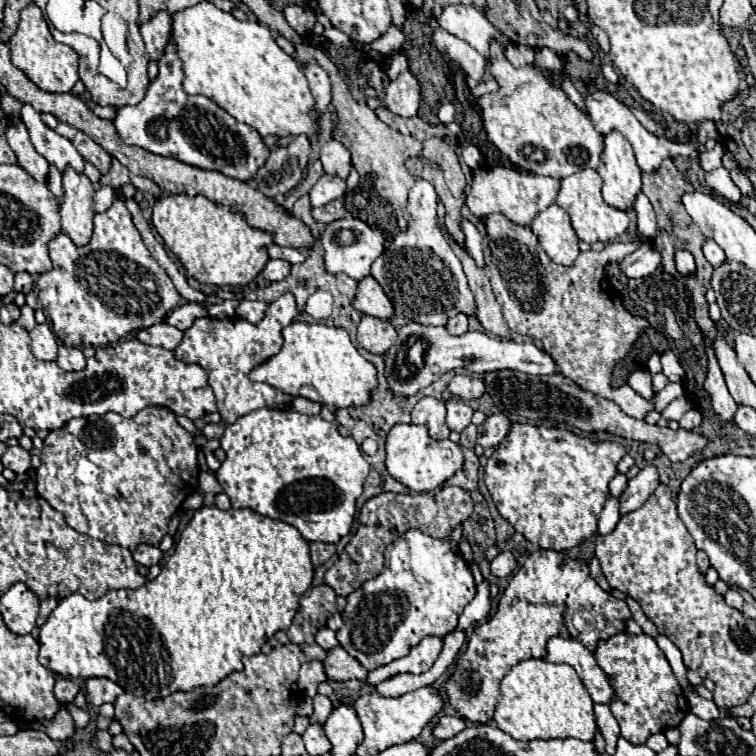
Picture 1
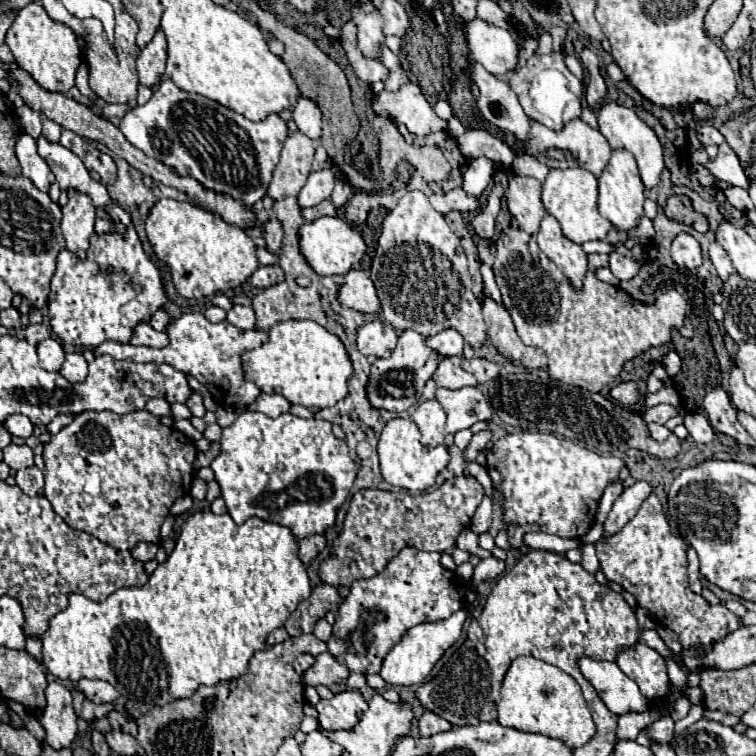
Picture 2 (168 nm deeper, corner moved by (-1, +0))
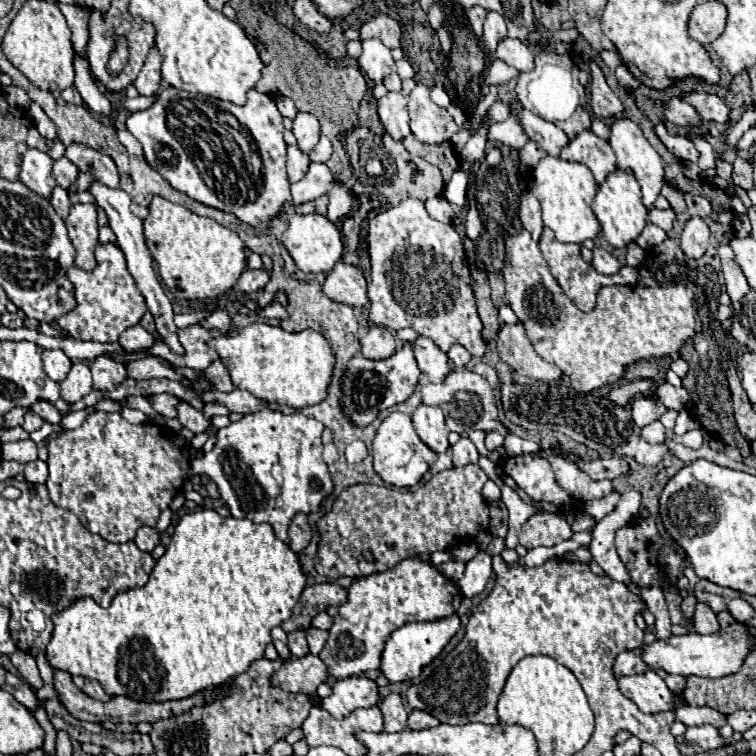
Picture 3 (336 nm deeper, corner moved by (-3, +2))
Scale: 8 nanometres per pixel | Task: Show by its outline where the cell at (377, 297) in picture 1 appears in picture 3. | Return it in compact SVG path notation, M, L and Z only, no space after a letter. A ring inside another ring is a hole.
M342 261L336 263L336 267L332 267L332 271L326 275L322 291L332 301L338 301L338 303L344 303L350 307L362 307L368 303L366 279L364 279L362 271L354 265L346 265Z

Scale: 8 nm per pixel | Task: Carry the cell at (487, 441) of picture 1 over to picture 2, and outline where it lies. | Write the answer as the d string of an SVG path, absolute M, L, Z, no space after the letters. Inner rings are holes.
M484 429L484 431L480 431L480 433L476 433L474 437L472 437L472 441L470 441L470 445L466 447L466 459L470 461L470 459L476 459L476 455L480 453L480 451L484 451L486 449L486 445L490 443L490 439L492 439L492 433L490 433L490 429Z

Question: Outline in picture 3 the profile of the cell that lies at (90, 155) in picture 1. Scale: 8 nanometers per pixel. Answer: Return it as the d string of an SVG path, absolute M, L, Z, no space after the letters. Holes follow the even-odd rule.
M72 143L66 149L66 157L78 167L78 171L90 173L96 183L104 183L106 187L112 187L112 189L118 187L118 171L114 161L108 155L98 153L86 145Z

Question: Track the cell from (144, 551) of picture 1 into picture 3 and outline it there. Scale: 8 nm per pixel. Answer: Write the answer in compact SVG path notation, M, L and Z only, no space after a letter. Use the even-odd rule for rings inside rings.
M140 527L140 531L136 533L134 543L138 545L138 549L150 553L160 543L160 533L154 527Z

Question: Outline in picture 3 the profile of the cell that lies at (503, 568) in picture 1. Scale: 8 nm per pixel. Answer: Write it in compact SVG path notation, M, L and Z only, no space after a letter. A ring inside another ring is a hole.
M478 551L474 559L466 563L466 571L458 581L458 587L464 597L476 597L484 591L488 579L492 575L492 557L486 551Z

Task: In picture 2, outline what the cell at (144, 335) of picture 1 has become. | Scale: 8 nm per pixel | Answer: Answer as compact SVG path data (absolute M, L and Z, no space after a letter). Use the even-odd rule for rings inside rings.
M140 323L134 329L134 335L130 339L132 345L148 345L148 347L166 347L166 341L170 341L166 337L166 333L160 333L156 329L152 329L150 323Z

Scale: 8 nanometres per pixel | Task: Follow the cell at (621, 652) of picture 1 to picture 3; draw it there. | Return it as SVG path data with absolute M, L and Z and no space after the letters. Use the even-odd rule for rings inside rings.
M624 651L614 661L614 675L616 677L638 675L638 673L644 673L646 669L648 669L648 665L640 659L640 655L636 651Z

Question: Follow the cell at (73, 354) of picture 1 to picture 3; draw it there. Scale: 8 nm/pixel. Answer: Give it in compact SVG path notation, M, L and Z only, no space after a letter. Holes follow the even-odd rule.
M74 363L68 377L60 383L60 397L74 405L92 391L92 375L86 363Z

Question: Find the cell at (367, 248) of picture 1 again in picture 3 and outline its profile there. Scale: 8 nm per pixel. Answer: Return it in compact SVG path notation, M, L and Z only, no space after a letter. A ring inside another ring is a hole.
M318 213L292 215L288 219L288 229L282 233L282 243L294 259L296 267L308 273L328 273L342 259L344 251L344 241L338 227Z

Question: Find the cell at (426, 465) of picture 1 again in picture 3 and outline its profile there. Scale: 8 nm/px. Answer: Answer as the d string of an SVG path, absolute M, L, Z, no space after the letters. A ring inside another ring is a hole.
M394 411L382 421L382 425L376 431L376 437L372 441L372 457L374 457L374 471L380 475L384 483L396 487L412 487L422 479L422 475L428 471L428 467L436 461L438 455L420 441L418 433L412 427L410 415Z

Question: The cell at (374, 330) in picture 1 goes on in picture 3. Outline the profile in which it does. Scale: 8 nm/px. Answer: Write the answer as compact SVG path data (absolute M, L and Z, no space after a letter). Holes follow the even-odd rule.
M372 327L368 333L362 335L360 345L362 345L362 355L374 361L390 357L396 349L394 335L384 327Z

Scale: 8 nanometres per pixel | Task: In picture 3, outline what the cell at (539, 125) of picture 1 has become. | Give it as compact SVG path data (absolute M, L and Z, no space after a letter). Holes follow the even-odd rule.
M584 131L574 141L570 141L562 149L560 157L566 161L576 161L586 165L592 171L596 185L602 185L604 179L612 171L616 171L616 157L610 143L596 137L592 131Z

